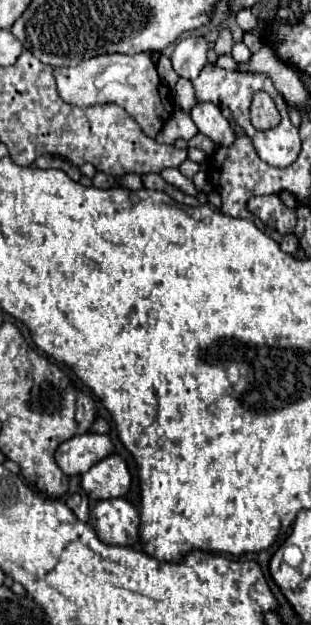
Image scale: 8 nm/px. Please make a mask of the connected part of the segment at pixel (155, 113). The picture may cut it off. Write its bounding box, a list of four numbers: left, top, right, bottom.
[54,53,174,139]

